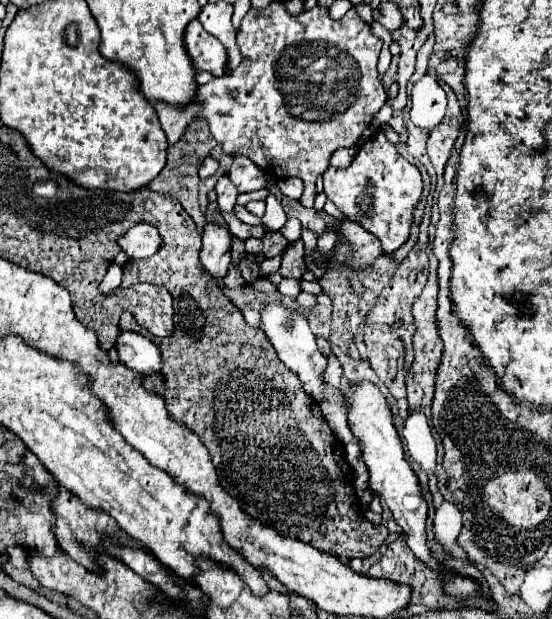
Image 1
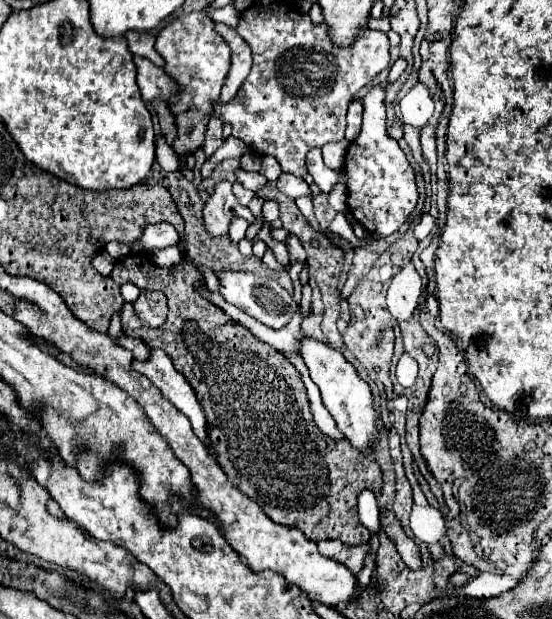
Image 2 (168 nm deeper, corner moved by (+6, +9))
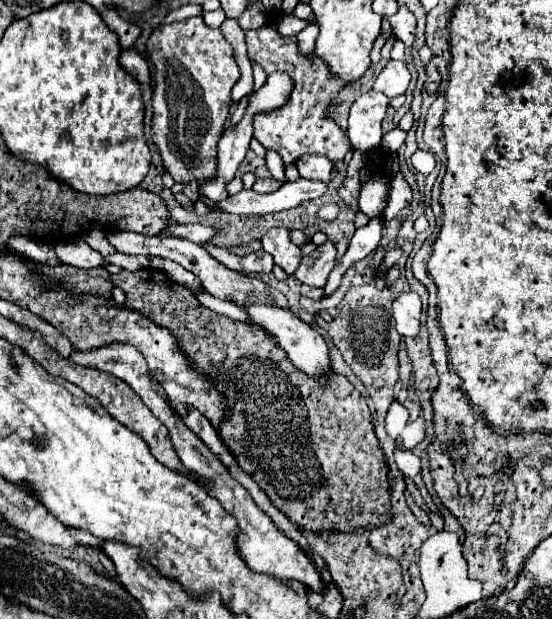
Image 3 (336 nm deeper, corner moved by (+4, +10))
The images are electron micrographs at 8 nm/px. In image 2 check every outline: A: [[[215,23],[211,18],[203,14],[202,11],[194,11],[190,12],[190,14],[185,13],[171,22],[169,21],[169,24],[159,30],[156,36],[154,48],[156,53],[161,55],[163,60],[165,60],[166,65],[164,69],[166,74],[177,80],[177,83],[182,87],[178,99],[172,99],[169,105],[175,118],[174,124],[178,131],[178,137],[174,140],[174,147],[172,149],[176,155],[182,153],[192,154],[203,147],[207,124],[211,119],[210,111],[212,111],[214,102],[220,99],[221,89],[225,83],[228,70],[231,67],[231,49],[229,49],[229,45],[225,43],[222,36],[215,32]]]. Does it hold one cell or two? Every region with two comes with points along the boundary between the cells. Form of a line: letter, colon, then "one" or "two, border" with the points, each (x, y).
A: one

